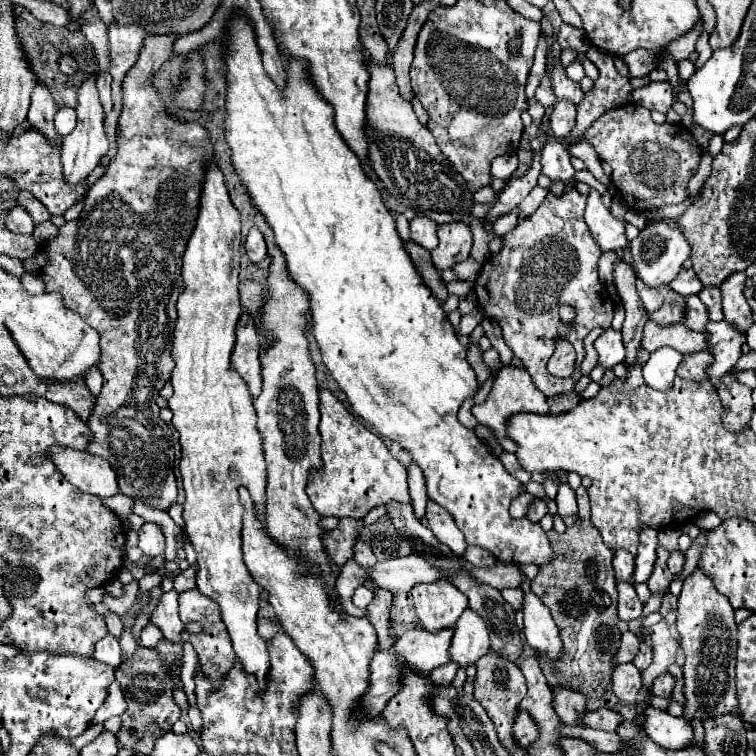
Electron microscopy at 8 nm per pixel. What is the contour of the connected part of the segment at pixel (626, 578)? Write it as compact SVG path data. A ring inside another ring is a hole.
M616 550L614 552L614 560L612 560L614 572L616 572L616 580L618 582L628 582L632 584L632 568L634 568L634 556L626 550Z

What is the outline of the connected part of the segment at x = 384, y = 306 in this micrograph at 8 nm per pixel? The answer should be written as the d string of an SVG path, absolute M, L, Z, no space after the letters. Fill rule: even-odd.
M234 18L228 24L228 36L230 36L230 52L226 58L226 80L228 80L228 102L226 102L226 140L232 148L232 164L236 168L236 172L240 174L242 184L246 186L248 196L252 198L252 204L262 212L262 216L266 218L266 222L272 226L274 236L276 236L276 244L278 248L286 254L288 260L288 270L292 274L292 278L308 292L310 296L310 316L312 316L312 334L316 338L316 342L320 344L322 350L322 358L324 364L328 366L328 370L332 372L334 380L338 382L338 386L344 390L354 414L358 414L374 432L378 432L380 436L386 436L390 440L396 440L398 446L406 452L412 454L412 460L422 468L424 478L426 478L426 486L428 486L428 498L432 498L434 502L442 504L456 520L460 532L464 534L466 542L472 546L480 546L486 548L498 562L508 564L508 562L516 562L516 564L546 564L548 560L552 560L552 546L550 540L546 536L546 532L542 530L540 524L530 522L528 518L512 518L508 514L510 502L514 498L518 498L524 490L524 484L520 484L516 478L512 478L508 474L508 470L504 468L504 464L492 456L488 452L488 448L484 446L484 442L480 442L474 434L474 430L462 426L458 422L458 410L462 406L464 400L472 398L478 392L478 380L476 374L472 372L472 366L466 360L466 348L460 344L452 324L448 322L448 316L442 310L442 304L432 296L432 292L426 288L426 284L422 282L420 274L416 272L416 268L412 266L410 258L406 256L406 250L402 246L402 240L398 238L396 232L396 224L392 214L388 212L388 208L382 202L382 196L378 192L378 188L374 188L374 182L364 176L362 166L358 156L346 146L346 142L342 140L342 136L336 132L334 126L334 110L332 106L322 100L322 96L316 92L316 88L312 86L312 82L306 76L306 64L290 60L288 62L288 86L284 88L284 92L280 92L276 88L276 84L268 78L268 74L262 70L262 60L260 60L260 50L256 48L256 40L254 40L254 32L248 20L244 18Z

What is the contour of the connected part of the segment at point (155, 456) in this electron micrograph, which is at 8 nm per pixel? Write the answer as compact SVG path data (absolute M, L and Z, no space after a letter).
M148 36L144 40L138 62L126 74L122 84L124 110L118 118L118 128L122 134L118 140L120 148L112 158L108 172L98 178L86 194L86 204L80 216L72 222L66 222L62 228L58 228L54 238L46 240L42 246L46 264L38 270L46 290L62 294L64 304L76 310L100 334L100 370L104 376L104 386L96 408L86 422L92 432L92 442L88 442L86 452L104 456L112 464L124 496L142 500L158 510L168 510L176 502L178 490L172 470L172 430L158 416L160 408L156 406L156 398L162 386L170 380L174 368L170 344L174 342L174 328L178 320L176 300L184 290L180 274L182 254L198 216L198 198L204 176L200 166L208 156L212 156L208 130L196 122L182 122L174 118L166 110L160 92L150 84L154 72L160 70L160 66L172 56L172 40L174 36Z

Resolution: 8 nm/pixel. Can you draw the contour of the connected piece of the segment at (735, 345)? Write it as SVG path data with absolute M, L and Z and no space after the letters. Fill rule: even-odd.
M724 320L710 322L706 326L706 330L708 330L710 352L714 356L714 364L708 368L708 374L710 374L712 382L718 382L736 364L736 360L740 356L740 348L746 342L746 334L736 332L736 328L732 328L732 324L728 324Z

